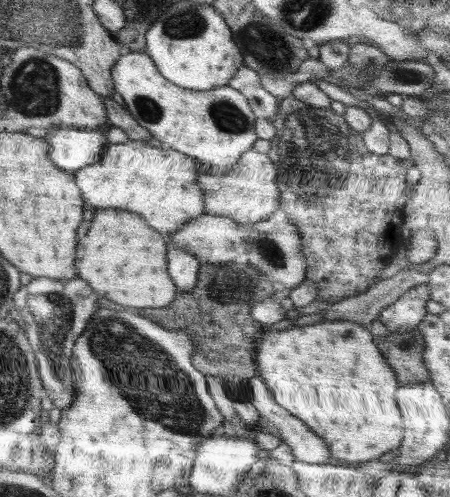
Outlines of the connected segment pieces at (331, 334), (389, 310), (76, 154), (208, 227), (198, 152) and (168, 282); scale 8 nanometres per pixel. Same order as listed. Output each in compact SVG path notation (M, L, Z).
M335 320L289 328L263 334L255 353L257 374L272 390L274 402L306 422L312 432L326 441L331 456L336 459L363 463L398 449L404 438L404 425L394 394L400 386L394 369L386 364L378 346L374 346L377 339L369 327L348 320Z
M427 285L410 288L390 306L383 309L377 320L380 320L391 333L416 327L427 314L428 299L430 293Z
M51 128L44 139L50 146L50 160L60 170L72 174L83 166L94 164L109 144L102 133L101 128Z
M202 214L198 218L186 221L180 230L168 234L170 241L168 244L174 248L182 248L186 252L193 254L199 265L224 265L227 262L242 260L247 252L246 236L248 227L234 222L232 218L222 215Z
M130 52L114 64L111 70L115 91L123 97L127 110L152 137L160 140L172 150L196 158L210 166L232 168L247 150L258 140L255 132L257 116L252 112L247 98L235 88L218 86L210 90L190 90L166 80L154 62L143 52Z
M95 210L90 232L76 248L77 276L86 280L98 294L122 306L162 308L176 296L177 287L166 272L166 242L143 218L133 212Z

